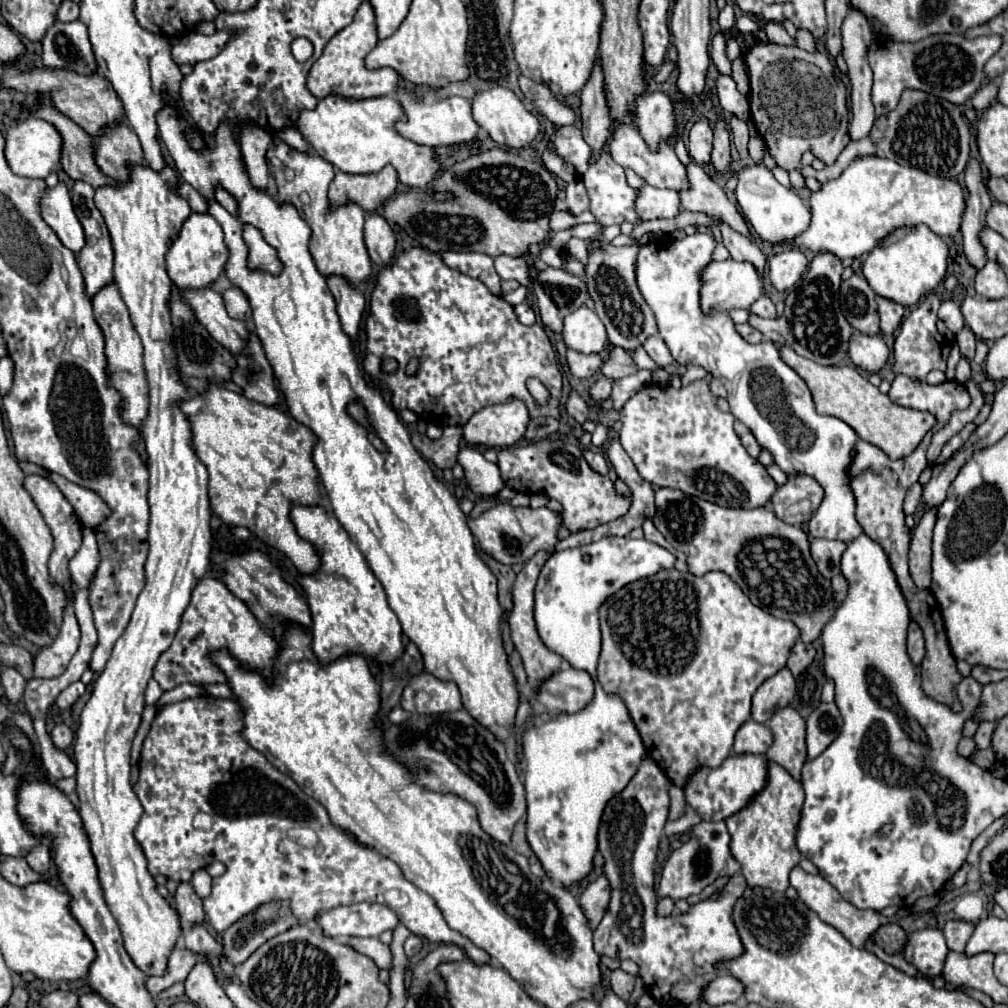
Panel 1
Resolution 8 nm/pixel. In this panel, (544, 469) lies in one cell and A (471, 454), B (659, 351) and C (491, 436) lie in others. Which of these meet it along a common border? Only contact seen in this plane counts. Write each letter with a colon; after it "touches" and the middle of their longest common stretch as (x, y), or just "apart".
A: touches (501, 473)
B: apart
C: touches (507, 447)

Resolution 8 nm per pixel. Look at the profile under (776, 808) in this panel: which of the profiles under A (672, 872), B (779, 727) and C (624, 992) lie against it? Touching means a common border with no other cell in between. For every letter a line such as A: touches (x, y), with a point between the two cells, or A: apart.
A: touches (729, 847)
B: touches (785, 769)
C: apart

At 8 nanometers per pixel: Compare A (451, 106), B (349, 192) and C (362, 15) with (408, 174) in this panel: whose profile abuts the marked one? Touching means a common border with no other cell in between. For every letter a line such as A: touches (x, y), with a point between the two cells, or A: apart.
A: touches (404, 121)
B: touches (371, 173)
C: touches (355, 99)

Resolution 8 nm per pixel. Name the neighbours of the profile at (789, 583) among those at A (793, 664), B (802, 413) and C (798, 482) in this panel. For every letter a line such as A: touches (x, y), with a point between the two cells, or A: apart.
A: touches (804, 641)
B: touches (807, 533)
C: touches (783, 520)

